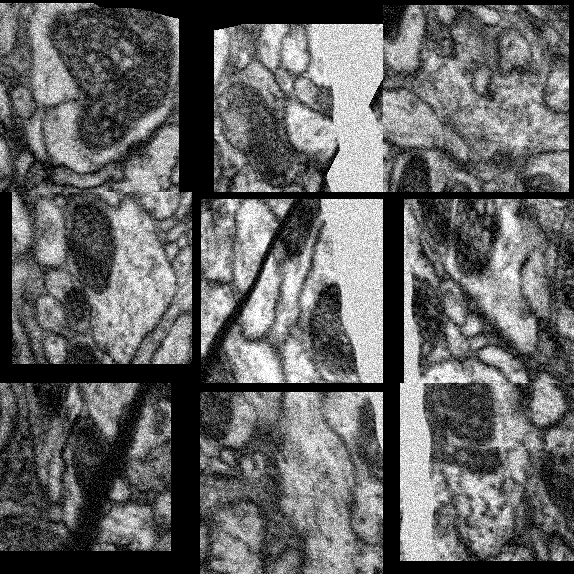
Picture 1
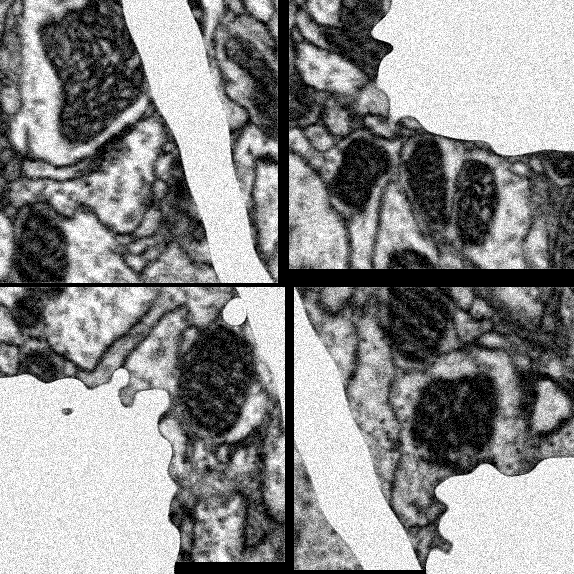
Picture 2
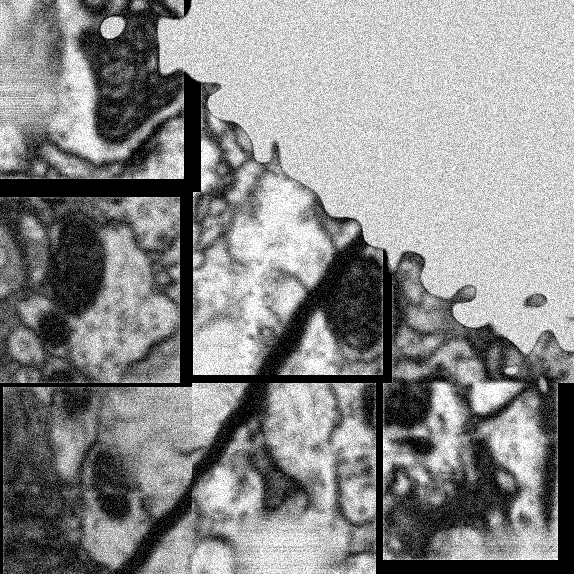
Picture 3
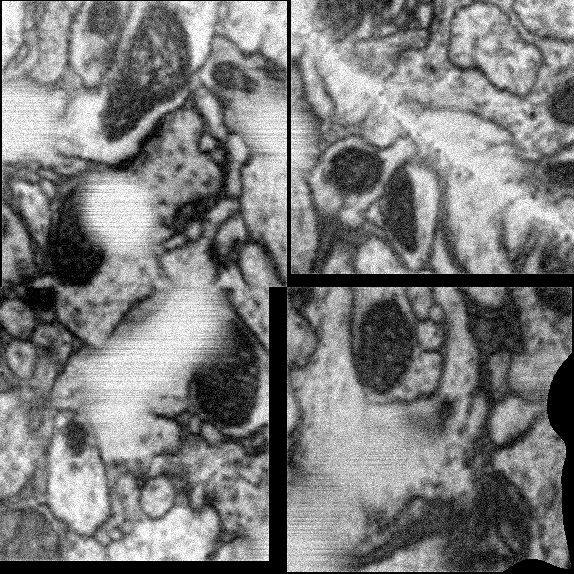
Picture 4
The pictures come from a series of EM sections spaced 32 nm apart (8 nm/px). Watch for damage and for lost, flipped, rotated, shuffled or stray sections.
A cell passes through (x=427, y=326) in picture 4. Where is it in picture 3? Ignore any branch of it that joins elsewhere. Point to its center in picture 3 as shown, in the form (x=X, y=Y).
(x=424, y=321)

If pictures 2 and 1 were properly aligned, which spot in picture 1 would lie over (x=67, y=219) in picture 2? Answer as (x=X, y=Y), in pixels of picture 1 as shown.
(x=112, y=204)

